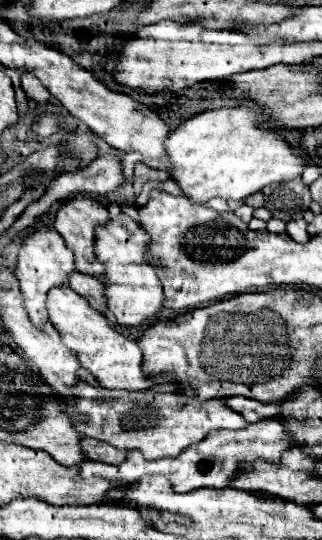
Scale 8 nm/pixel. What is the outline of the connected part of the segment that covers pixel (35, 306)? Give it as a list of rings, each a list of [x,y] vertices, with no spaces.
[[[40,229],[26,237],[26,241],[20,247],[18,265],[16,265],[16,277],[20,283],[24,307],[36,327],[44,327],[48,321],[46,311],[46,295],[54,287],[62,287],[68,283],[68,275],[74,271],[74,253],[64,245],[64,239],[54,229]]]

